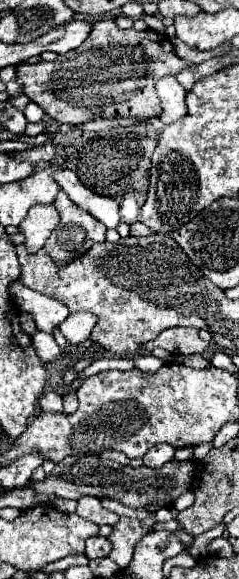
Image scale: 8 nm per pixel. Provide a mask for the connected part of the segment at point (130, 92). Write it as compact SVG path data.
M103 18L93 24L93 32L77 50L69 50L69 54L59 56L55 62L37 62L37 64L19 64L17 80L23 84L29 100L39 104L49 118L59 124L79 126L89 118L117 118L117 116L159 116L161 100L155 92L155 78L161 76L177 76L189 62L181 60L173 52L173 44L165 34L155 30L121 30L117 28L113 18Z

